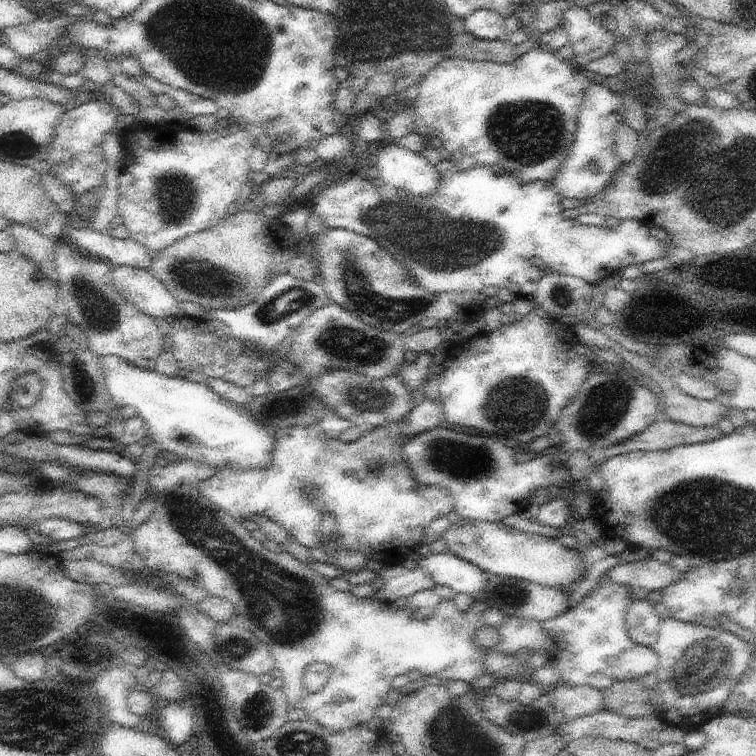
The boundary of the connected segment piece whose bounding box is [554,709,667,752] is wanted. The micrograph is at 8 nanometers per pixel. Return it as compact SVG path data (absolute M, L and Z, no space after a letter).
M604 709L576 721L567 720L554 733L566 742L583 737L605 737L631 741L654 752L661 746L659 735L666 726L654 713L634 719Z

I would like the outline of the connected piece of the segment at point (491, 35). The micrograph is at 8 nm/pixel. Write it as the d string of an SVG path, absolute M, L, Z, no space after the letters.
M479 9L464 19L465 30L475 38L481 40L505 40L505 18L496 12Z

